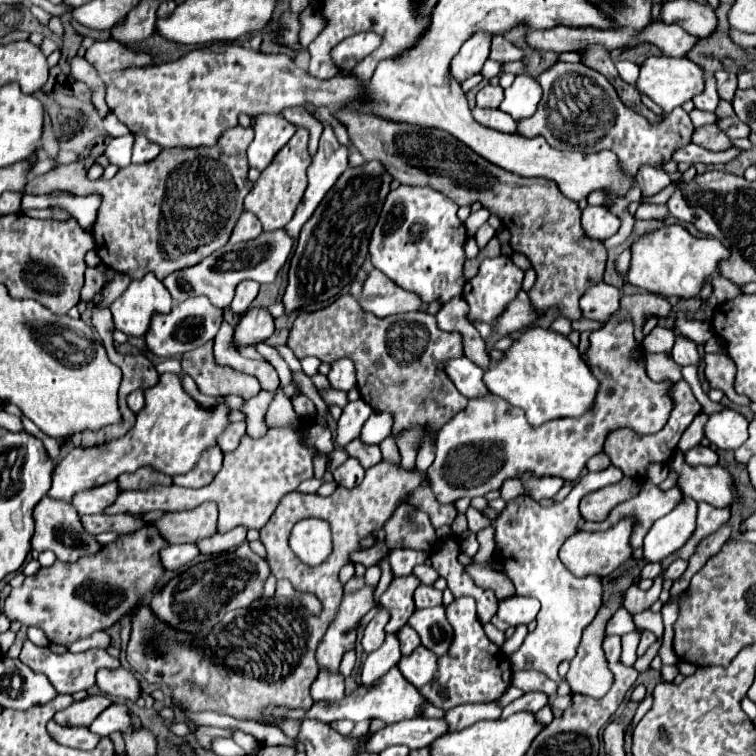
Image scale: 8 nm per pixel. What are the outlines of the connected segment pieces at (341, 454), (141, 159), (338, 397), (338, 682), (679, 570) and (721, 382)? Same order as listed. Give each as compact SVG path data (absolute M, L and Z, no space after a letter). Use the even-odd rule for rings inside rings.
M335 449L328 456L327 468L330 470L330 472L333 472L333 470L342 465L348 459L348 457L349 456L345 451Z
M136 137L132 147L132 163L148 163L160 153L158 145L152 145L146 137Z
M319 390L319 393L328 407L338 405L344 408L348 404L347 393L341 390Z
M320 671L316 681L312 683L314 703L320 703L320 701L336 703L340 701L340 697L344 697L344 675L342 673L332 675L328 671Z
M676 559L676 561L662 573L662 577L664 577L664 579L672 579L672 581L676 581L676 579L686 571L686 565L688 565L688 563L686 563L684 559Z
M704 353L704 361L706 361L706 379L710 387L722 389L730 397L730 401L740 405L740 393L736 393L734 389L736 377L734 361L722 353Z

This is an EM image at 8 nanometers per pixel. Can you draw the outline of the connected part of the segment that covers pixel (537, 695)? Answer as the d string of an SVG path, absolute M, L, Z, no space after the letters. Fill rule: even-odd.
M540 691L524 693L520 699L516 699L514 703L510 703L508 707L504 707L502 717L508 717L508 715L518 713L518 711L524 711L524 709L528 709L528 711L536 713L536 711L540 711L542 707L546 707L546 705L548 705L548 701L550 701L550 699L548 699L548 695L546 695L546 693L540 693Z

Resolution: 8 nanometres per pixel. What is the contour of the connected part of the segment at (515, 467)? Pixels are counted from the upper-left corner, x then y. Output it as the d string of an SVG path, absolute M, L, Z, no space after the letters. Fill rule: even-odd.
M616 313L596 331L590 333L590 349L584 357L596 379L600 381L600 393L596 399L596 411L586 413L578 419L552 419L540 427L528 425L524 411L512 407L502 397L484 397L484 401L468 401L466 409L454 415L446 425L442 425L436 433L436 459L428 469L428 479L432 479L432 489L440 503L452 503L462 497L480 497L492 489L500 489L504 479L518 477L524 469L532 469L534 473L548 473L554 477L562 477L564 481L574 481L586 469L586 463L592 455L602 451L604 439L610 431L620 427L630 427L640 435L650 435L660 431L672 411L672 401L668 391L672 383L654 383L646 377L644 365L640 365L640 345L634 341L634 323L632 317L618 317Z

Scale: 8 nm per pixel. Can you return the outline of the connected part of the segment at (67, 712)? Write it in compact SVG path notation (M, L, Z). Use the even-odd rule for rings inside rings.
M106 695L86 697L86 699L82 699L82 701L72 703L68 709L58 711L58 713L54 715L54 721L56 721L58 725L72 725L72 727L84 725L84 727L88 727L108 705L112 705L112 701L110 701Z

